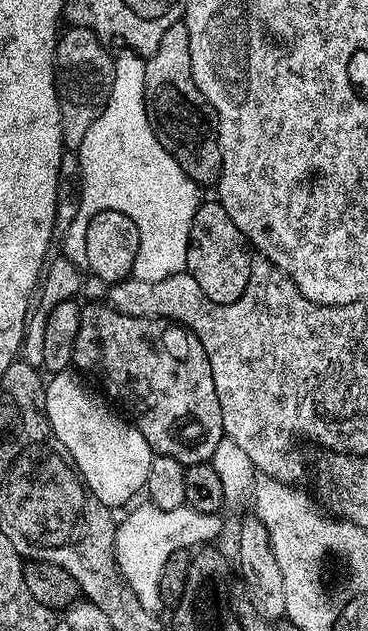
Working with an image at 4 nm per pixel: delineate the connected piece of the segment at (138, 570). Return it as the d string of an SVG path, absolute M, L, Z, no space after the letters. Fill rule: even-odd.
M143 503L126 518L117 522L114 530L114 557L122 578L136 591L136 599L144 607L158 611L164 604L160 579L168 559L177 549L187 551L201 546L209 537L214 537L222 529L222 521L217 512L201 513L189 507L181 509L157 509L155 505Z

